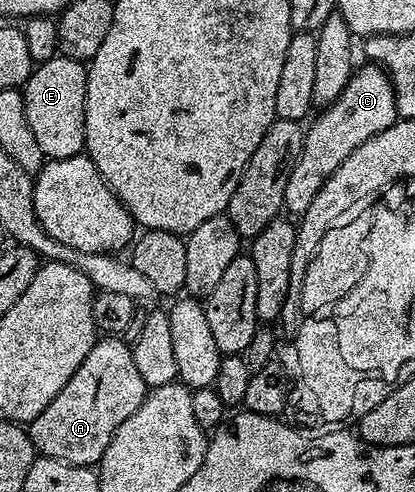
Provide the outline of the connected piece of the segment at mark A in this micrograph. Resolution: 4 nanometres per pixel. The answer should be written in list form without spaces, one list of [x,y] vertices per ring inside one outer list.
[[[121,338],[98,339],[97,343],[91,346],[87,358],[83,358],[79,370],[71,374],[71,382],[67,382],[67,386],[63,386],[63,390],[59,390],[59,394],[55,394],[55,398],[47,402],[47,410],[43,410],[43,414],[39,414],[39,418],[35,418],[27,426],[33,447],[40,455],[50,456],[68,464],[84,468],[96,466],[101,463],[107,446],[111,446],[115,430],[119,430],[119,426],[123,426],[123,422],[127,422],[127,418],[131,418],[131,414],[139,410],[146,395],[145,383],[135,367],[132,347]]]

